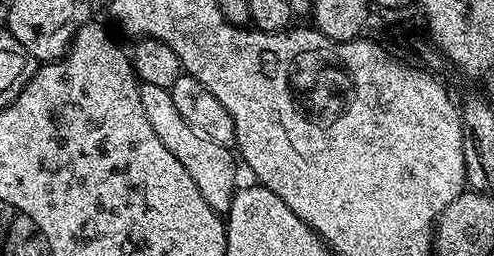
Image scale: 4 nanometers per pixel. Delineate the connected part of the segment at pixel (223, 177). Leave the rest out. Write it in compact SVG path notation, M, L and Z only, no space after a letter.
M147 83L141 85L141 98L143 111L146 112L147 119L151 119L151 128L154 129L155 135L159 135L163 147L167 147L167 151L171 151L171 155L175 155L175 159L179 159L179 163L187 167L187 175L195 179L199 192L203 199L207 199L211 208L219 214L228 214L235 186L238 184L238 162L235 160L234 150L228 145L215 143L215 139L207 139L207 135L195 131L195 127L191 127L191 123L187 123L187 119L179 115L179 110L175 108L175 99L171 99L168 89Z

